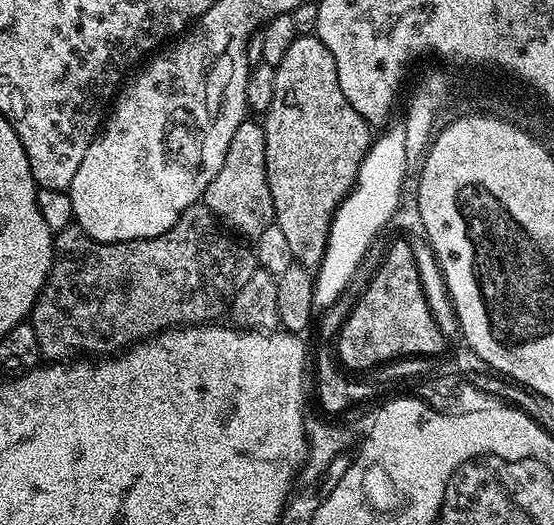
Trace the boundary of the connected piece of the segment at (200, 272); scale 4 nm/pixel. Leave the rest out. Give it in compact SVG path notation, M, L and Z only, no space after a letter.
M204 202L183 210L181 217L167 231L151 238L105 244L88 236L82 228L64 228L56 233L49 277L37 295L31 313L35 338L42 353L50 352L53 355L50 357L57 358L60 352L87 348L91 352L101 352L97 354L113 354L167 328L216 321L220 317L217 315L232 305L235 294L243 290L247 278L259 268L254 249L244 248L240 239L232 238L237 239L222 227Z

